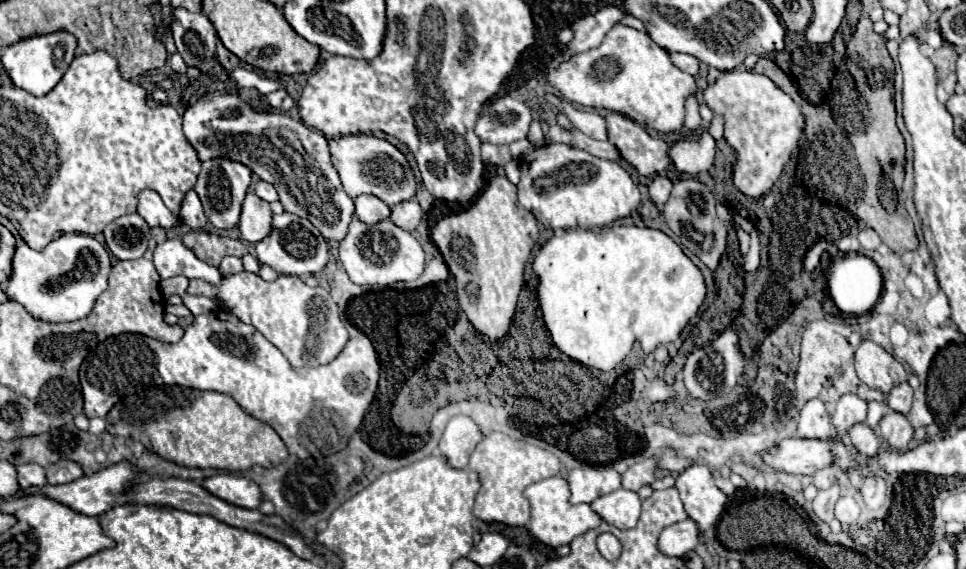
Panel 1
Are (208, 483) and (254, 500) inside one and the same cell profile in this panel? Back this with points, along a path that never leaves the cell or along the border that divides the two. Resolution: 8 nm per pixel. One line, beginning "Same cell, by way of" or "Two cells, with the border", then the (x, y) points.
Same cell, by way of (230, 482)

